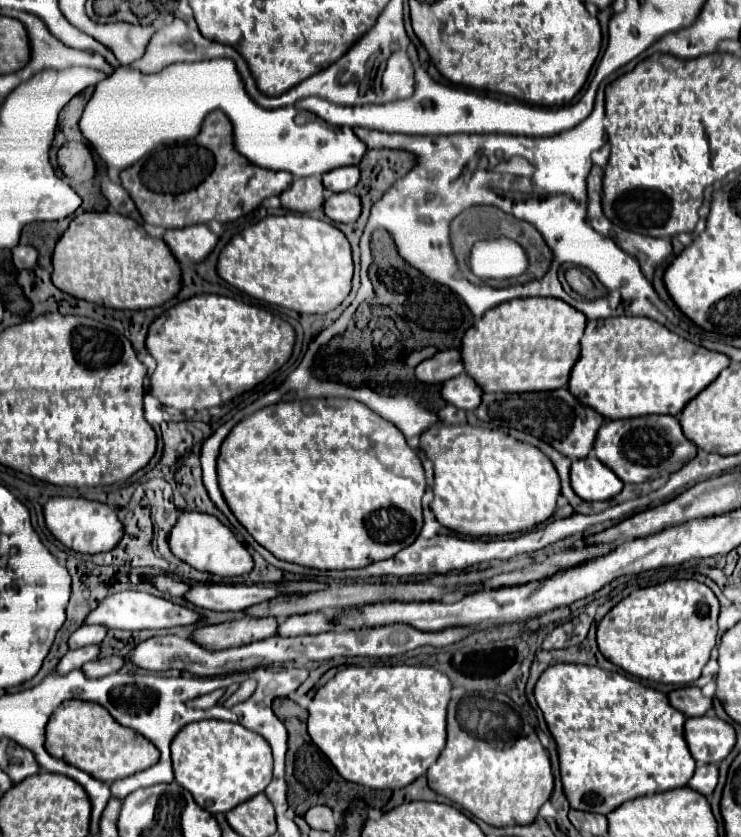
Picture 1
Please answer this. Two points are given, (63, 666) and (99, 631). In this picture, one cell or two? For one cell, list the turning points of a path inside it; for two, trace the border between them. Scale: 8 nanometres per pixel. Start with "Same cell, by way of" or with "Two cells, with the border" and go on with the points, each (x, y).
Two cells, with the border (69, 650), (77, 650), (89, 645), (100, 646)

